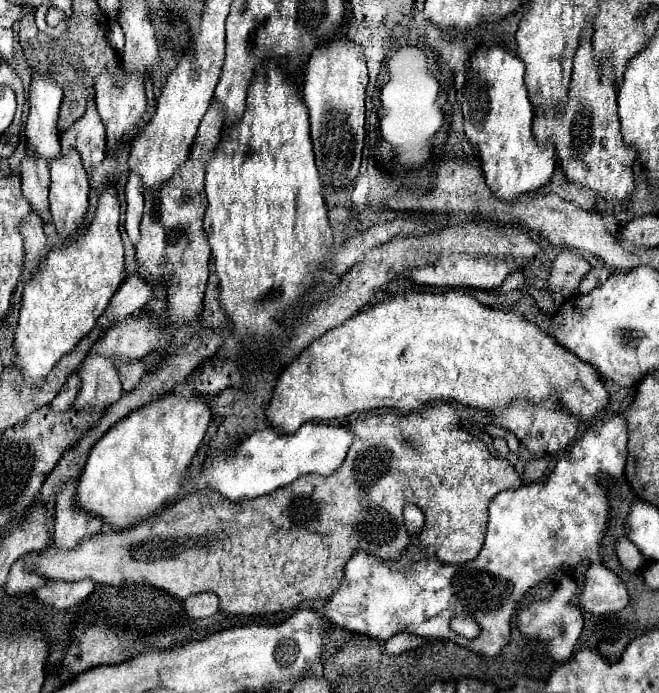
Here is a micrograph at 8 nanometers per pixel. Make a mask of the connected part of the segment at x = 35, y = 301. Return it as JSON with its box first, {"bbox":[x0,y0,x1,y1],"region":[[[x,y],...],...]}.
{"bbox":[14,188,124,386],"region":[[[110,188],[100,196],[92,224],[80,230],[70,246],[50,250],[36,276],[26,284],[14,332],[14,350],[16,366],[32,386],[44,384],[54,364],[94,328],[98,316],[106,310],[110,298],[122,284],[124,246],[118,220],[120,204],[116,190]]]}

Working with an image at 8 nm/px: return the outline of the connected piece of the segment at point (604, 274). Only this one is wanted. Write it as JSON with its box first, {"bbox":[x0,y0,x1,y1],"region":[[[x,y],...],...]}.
{"bbox":[578,268,612,294],"region":[[[592,268],[592,270],[584,276],[578,292],[580,292],[580,294],[588,294],[588,290],[594,290],[594,288],[600,286],[602,282],[606,282],[606,278],[608,278],[610,274],[612,274],[612,272],[610,272],[608,268]]]}

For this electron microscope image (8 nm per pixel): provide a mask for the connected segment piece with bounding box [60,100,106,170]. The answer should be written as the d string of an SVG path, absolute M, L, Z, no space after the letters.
M90 100L86 114L66 132L62 132L60 144L62 152L68 152L68 148L76 148L76 152L80 152L80 158L84 160L86 170L100 166L106 156L106 130L100 122L94 100Z

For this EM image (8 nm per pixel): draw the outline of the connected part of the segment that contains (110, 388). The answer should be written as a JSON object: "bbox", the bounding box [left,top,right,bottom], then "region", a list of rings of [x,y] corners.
{"bbox":[72,354,122,408],"region":[[[90,354],[80,364],[78,376],[82,380],[82,386],[72,408],[108,408],[122,396],[116,362],[108,356]]]}

